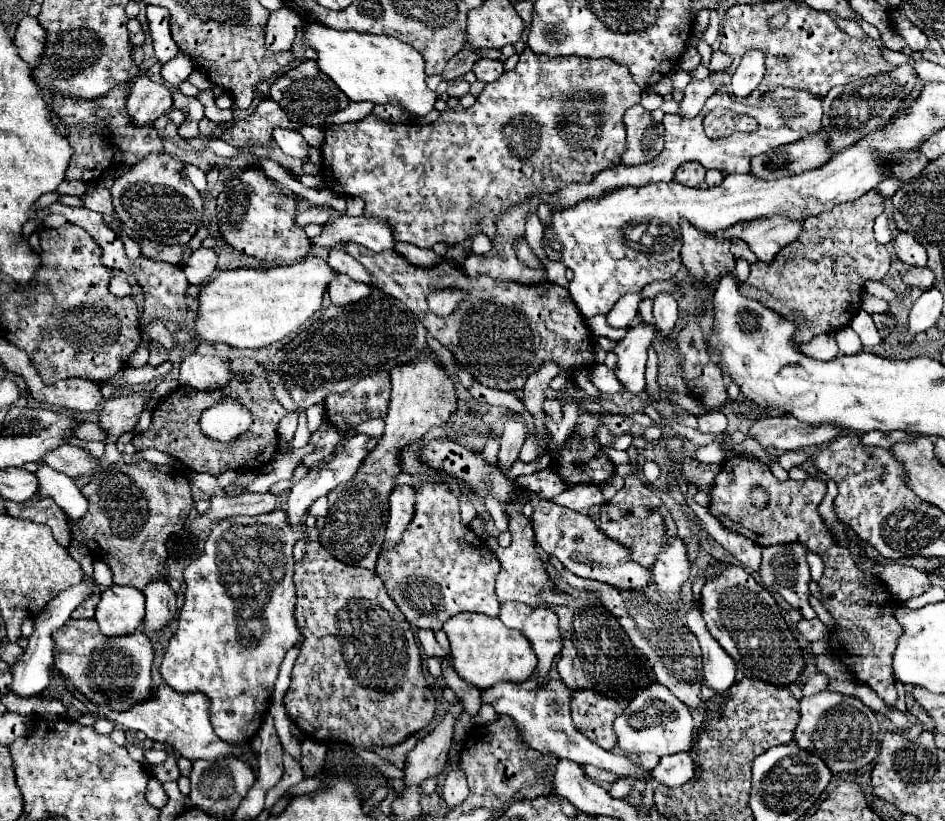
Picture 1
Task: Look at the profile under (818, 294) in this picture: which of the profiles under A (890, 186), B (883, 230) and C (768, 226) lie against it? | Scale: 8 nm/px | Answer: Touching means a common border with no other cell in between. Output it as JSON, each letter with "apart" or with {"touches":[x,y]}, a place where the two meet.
{"A":{"touches":[880,193]},"B":{"touches":[873,231]},"C":{"touches":[786,245]}}

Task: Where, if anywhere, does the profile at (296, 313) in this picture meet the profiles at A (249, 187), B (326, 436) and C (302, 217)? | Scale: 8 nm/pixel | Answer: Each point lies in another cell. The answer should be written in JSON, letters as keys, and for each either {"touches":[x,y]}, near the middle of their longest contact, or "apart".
{"A":{"touches":[288,264]},"B":"apart","C":"apart"}

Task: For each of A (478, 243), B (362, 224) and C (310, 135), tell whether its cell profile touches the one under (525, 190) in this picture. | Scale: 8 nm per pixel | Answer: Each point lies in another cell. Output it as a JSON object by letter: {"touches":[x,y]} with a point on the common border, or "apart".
{"A":{"touches":[482,234]},"B":{"touches":[386,222]},"C":{"touches":[324,136]}}

